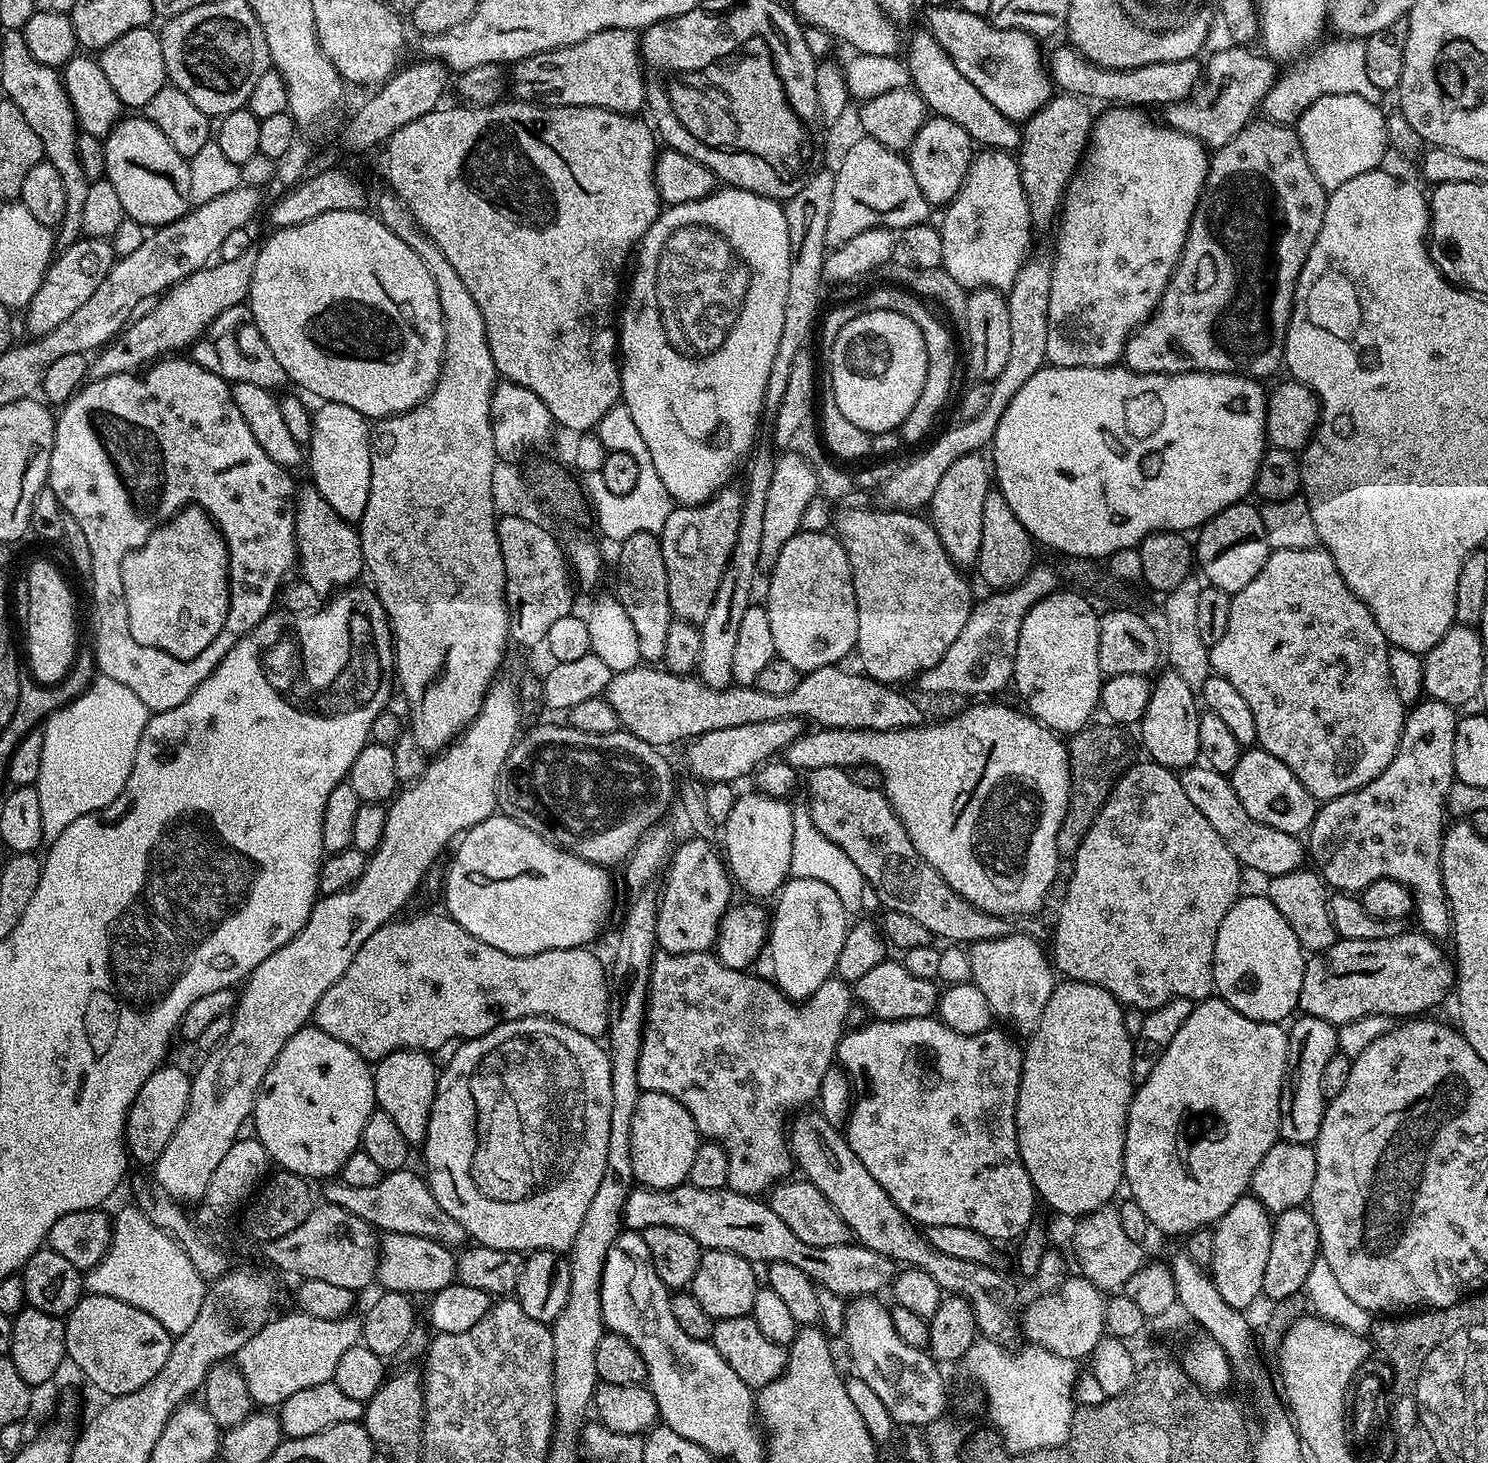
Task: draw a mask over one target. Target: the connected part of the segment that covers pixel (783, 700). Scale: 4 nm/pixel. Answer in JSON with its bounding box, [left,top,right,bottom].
[606,664,926,750]

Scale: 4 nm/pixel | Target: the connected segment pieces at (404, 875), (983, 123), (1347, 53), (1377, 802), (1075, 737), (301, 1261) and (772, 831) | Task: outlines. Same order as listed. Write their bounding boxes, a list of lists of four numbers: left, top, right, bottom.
[[154,679,522,1200],[906,31,1021,153],[1261,38,1384,125],[1306,699,1458,938],[1058,722,1134,858],[263,1203,380,1290],[722,790,794,897]]

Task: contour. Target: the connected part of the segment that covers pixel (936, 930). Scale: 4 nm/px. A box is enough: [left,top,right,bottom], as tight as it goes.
[806,766,1014,946]

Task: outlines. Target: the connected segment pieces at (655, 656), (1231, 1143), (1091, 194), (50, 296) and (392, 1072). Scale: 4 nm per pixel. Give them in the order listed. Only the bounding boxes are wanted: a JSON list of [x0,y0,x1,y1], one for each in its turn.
[[614,532,672,662],[1123,998,1288,1237],[1046,106,1210,368],[23,238,117,337],[372,1048,438,1146]]

